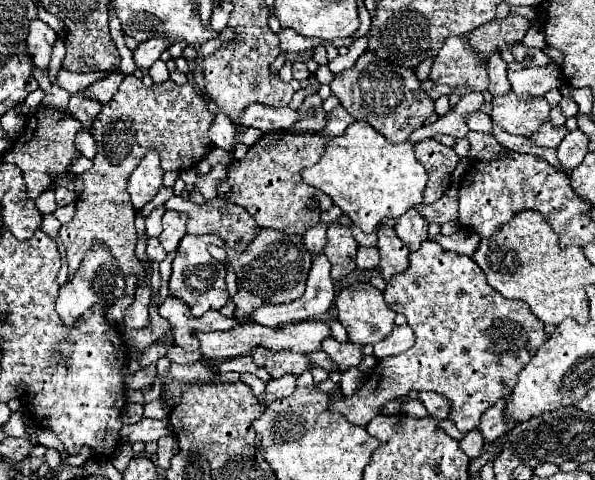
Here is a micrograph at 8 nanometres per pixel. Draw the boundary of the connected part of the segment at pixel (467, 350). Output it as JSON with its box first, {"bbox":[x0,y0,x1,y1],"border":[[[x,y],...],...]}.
{"bbox":[328,241,548,433],"border":[[[424,241],[422,247],[410,253],[408,259],[410,267],[406,273],[394,277],[394,281],[384,291],[384,299],[392,311],[406,315],[408,325],[416,333],[414,347],[400,355],[380,359],[378,367],[374,367],[372,375],[368,375],[364,385],[356,389],[354,395],[336,397],[328,393],[328,407],[342,413],[350,423],[366,427],[376,415],[382,413],[382,407],[388,401],[404,397],[410,391],[436,391],[452,403],[452,421],[458,431],[468,433],[478,427],[478,421],[488,407],[510,395],[518,373],[548,339],[544,333],[544,323],[532,315],[526,303],[504,299],[496,289],[492,289],[486,281],[486,275],[476,265],[476,261],[472,261],[472,257],[446,251],[436,241]]]}

